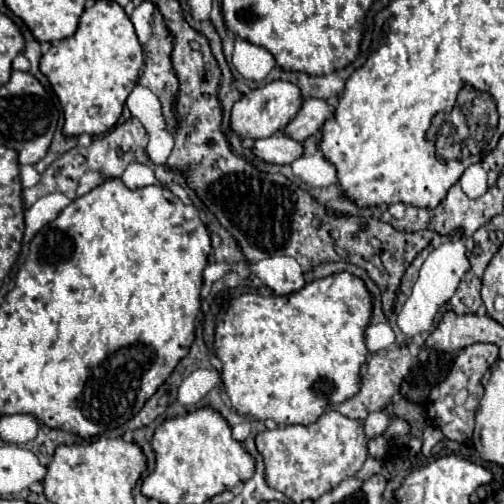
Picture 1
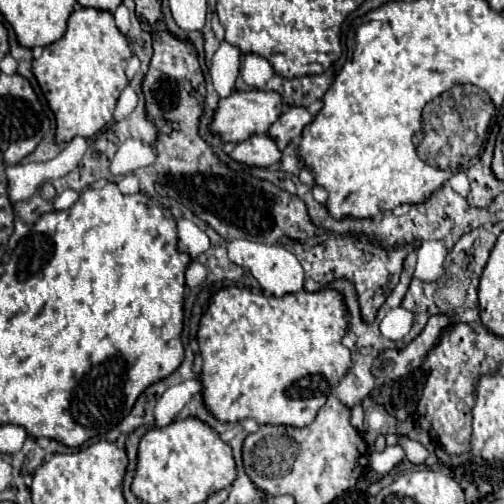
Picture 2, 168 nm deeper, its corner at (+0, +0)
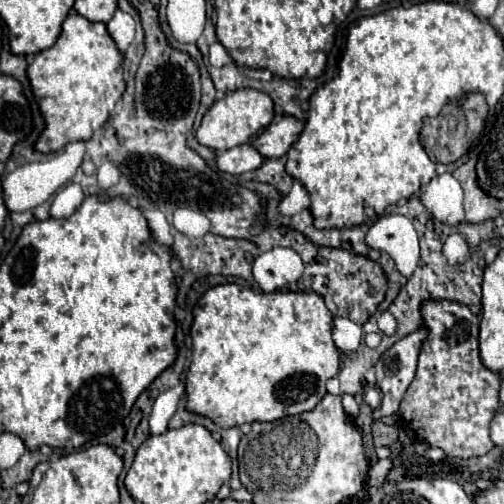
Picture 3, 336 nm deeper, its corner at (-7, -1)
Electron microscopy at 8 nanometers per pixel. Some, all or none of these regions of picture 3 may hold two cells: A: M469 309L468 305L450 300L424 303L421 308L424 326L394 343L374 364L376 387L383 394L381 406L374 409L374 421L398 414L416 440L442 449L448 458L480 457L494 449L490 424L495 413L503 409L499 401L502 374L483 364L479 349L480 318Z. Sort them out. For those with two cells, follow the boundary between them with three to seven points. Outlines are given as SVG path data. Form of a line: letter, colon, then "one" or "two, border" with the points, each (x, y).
A: two, border (425, 326), (427, 335), (419, 348), (415, 373), (399, 403), (398, 413)

